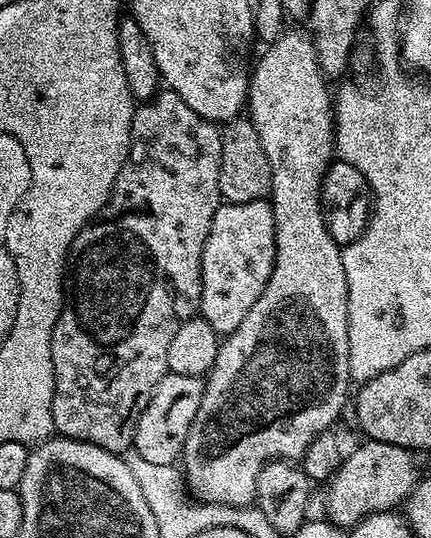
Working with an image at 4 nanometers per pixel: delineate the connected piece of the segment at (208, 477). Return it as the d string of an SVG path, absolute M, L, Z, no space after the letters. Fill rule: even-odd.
M288 27L274 39L272 45L263 50L260 62L255 62L248 78L248 100L246 113L254 123L254 131L258 131L258 139L262 139L262 151L266 151L266 159L270 163L272 172L272 191L270 204L274 215L274 227L276 228L276 258L274 267L270 271L270 279L258 295L258 303L246 311L246 319L238 323L233 333L227 334L221 340L218 359L214 359L214 367L207 373L204 381L204 394L202 403L198 406L198 415L194 415L194 423L190 423L190 431L186 435L184 452L182 454L182 477L190 490L191 496L198 501L207 501L208 504L222 505L252 505L256 499L256 484L258 475L267 461L291 461L299 462L303 458L306 447L322 431L333 428L337 423L336 416L344 409L344 404L349 404L348 385L352 381L350 371L350 359L348 358L348 288L346 287L346 270L342 268L342 246L330 235L326 227L326 219L320 202L322 191L322 179L326 175L329 165L334 160L336 153L336 114L334 112L334 93L328 85L329 78L318 67L318 55L314 51L314 43L307 32L300 27Z

